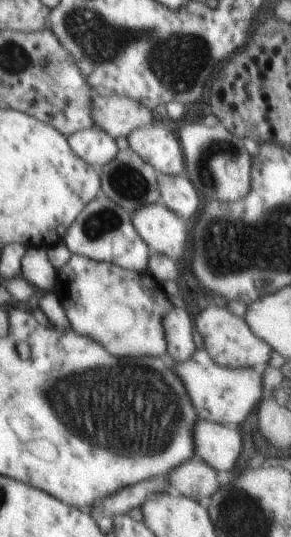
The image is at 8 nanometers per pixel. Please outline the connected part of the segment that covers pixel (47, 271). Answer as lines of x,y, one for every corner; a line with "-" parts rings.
27,246
21,259
21,276
27,279
29,284
50,291
56,284
57,269
51,264
46,249

